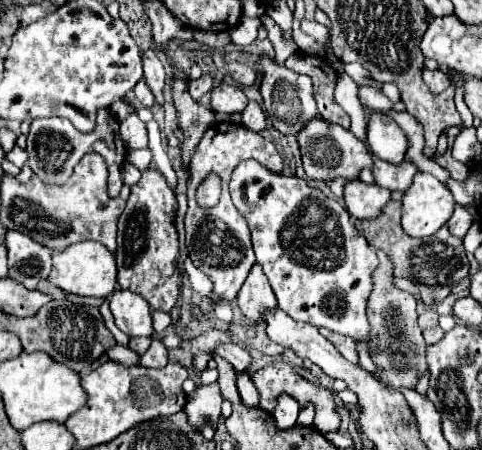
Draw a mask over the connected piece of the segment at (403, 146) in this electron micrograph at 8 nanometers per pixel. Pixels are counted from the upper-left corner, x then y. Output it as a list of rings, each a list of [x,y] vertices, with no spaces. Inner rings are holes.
[[[369,115],[367,141],[375,157],[387,163],[401,163],[407,153],[407,135],[387,115]]]

